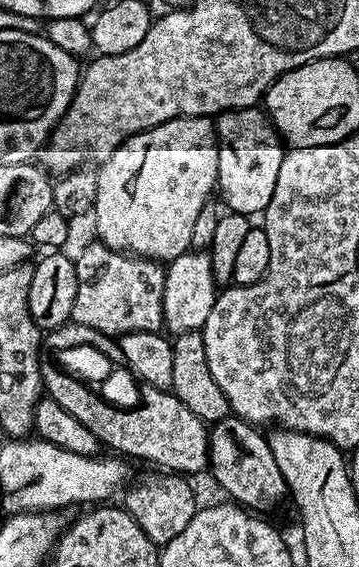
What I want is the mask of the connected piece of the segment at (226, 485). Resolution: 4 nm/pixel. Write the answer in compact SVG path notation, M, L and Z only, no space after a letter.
M227 415L209 428L208 471L213 472L218 486L229 495L226 497L246 509L257 510L260 504L277 504L286 499L283 474L275 462L275 454L271 454L266 433L238 416Z

